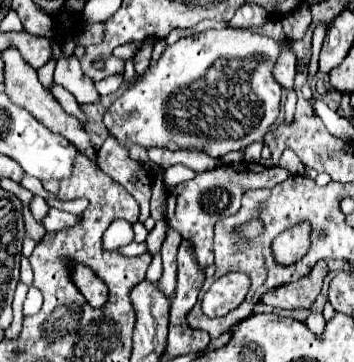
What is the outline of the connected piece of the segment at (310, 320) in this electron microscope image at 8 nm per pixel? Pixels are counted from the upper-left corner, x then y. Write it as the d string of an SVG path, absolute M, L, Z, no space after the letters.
M311 312L306 320L306 325L310 331L314 332L317 336L321 336L324 331L325 319L322 312Z

